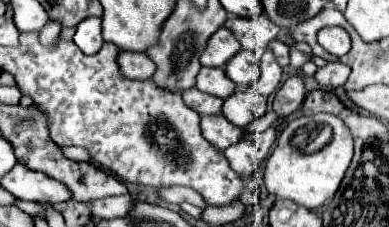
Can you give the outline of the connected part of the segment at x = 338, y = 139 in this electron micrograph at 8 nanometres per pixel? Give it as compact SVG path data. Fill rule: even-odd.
M312 115L312 117L298 117L294 121L288 121L276 141L276 147L272 149L270 157L264 165L264 181L268 193L272 193L276 199L292 199L298 205L306 209L320 207L326 199L332 199L350 161L352 161L352 137L342 119L334 115ZM324 127L332 129L330 141L322 145L320 149L312 151L314 139L320 135Z

